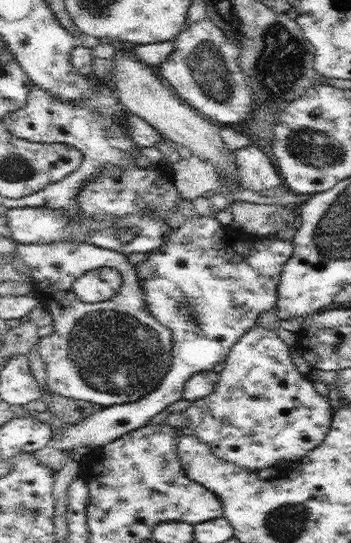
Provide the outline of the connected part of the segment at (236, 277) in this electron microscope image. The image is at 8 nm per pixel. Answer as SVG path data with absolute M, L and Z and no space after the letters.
M197 213L193 217L187 217L179 229L173 230L161 249L154 251L147 261L140 262L137 266L152 314L174 331L175 362L172 371L152 395L138 402L106 407L76 425L66 426L61 430L63 433L60 437L54 437L51 446L61 451L72 450L73 453L76 447L89 446L94 450L108 446L126 434L146 427L154 416L166 411L170 404L185 398L190 378L212 371L216 364L226 362L238 343L258 326L258 318L264 312L278 308L282 275L295 254L297 244L293 240L244 232L232 224L224 225L216 215Z

